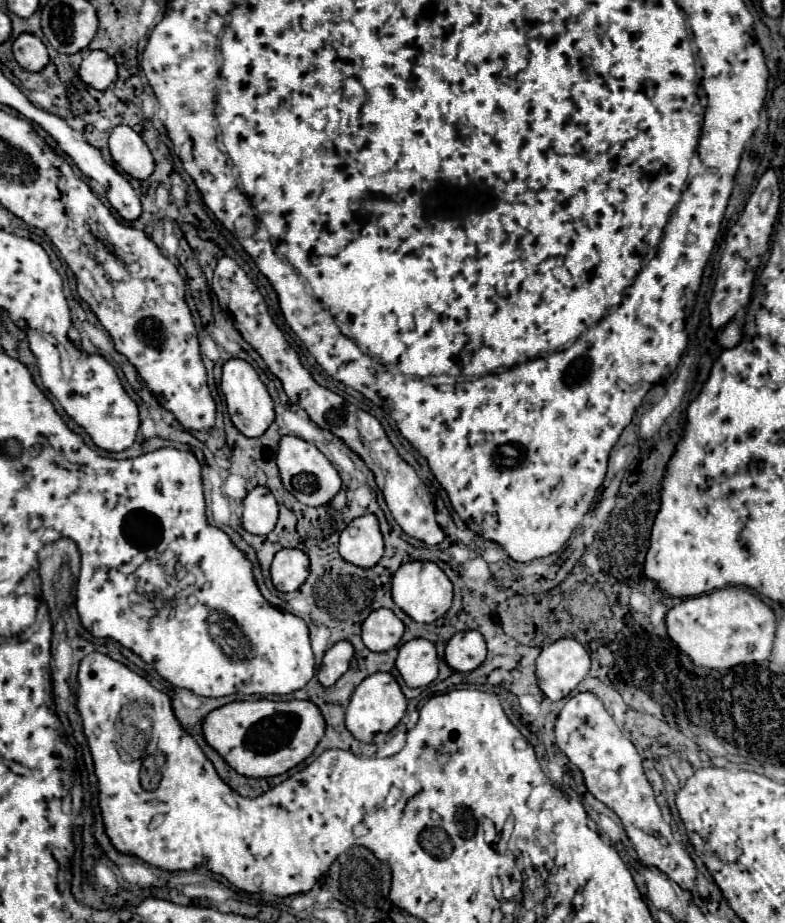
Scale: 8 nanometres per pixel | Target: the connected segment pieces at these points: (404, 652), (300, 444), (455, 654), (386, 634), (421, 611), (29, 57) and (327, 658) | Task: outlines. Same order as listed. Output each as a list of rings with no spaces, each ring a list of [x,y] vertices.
[[[412,639],[398,651],[396,667],[408,687],[430,685],[438,677],[436,645],[428,639]]]
[[[286,435],[280,439],[280,447],[278,447],[278,469],[280,469],[280,477],[284,487],[304,505],[310,507],[318,507],[318,505],[326,505],[342,487],[342,479],[338,475],[338,471],[334,469],[334,465],[324,457],[324,453],[320,453],[320,449],[314,443],[308,443],[300,437],[294,435]]]
[[[480,631],[456,633],[444,653],[446,663],[456,671],[474,671],[486,659],[486,641]]]
[[[390,609],[372,611],[362,623],[362,641],[370,651],[388,651],[404,635],[404,623]]]
[[[410,561],[400,565],[392,579],[394,603],[418,623],[434,623],[452,605],[452,583],[446,573],[432,561]]]
[[[30,33],[20,35],[14,41],[12,51],[14,51],[14,59],[18,61],[18,65],[26,71],[32,71],[32,73],[42,71],[50,63],[46,45],[36,35],[30,35]]]
[[[338,641],[334,647],[330,647],[324,655],[324,661],[318,669],[318,681],[324,687],[334,685],[350,667],[350,661],[354,657],[354,647],[350,641]]]

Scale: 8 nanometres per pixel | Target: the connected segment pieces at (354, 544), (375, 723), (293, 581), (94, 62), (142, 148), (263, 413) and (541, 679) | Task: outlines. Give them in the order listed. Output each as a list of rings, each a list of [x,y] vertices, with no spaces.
[[[372,513],[354,519],[340,535],[340,555],[358,567],[374,567],[382,553],[384,539],[378,519]]]
[[[380,671],[380,673],[366,677],[356,687],[356,691],[350,699],[350,705],[346,709],[346,727],[358,741],[372,743],[376,733],[392,731],[398,725],[398,721],[404,717],[404,713],[406,713],[406,697],[402,695],[402,689],[400,689],[396,677]]]
[[[280,549],[272,561],[272,583],[278,591],[290,593],[296,591],[306,579],[310,561],[308,555],[300,549]]]
[[[88,51],[80,65],[80,77],[94,89],[108,89],[118,79],[118,67],[106,51]]]
[[[118,125],[110,133],[112,159],[134,179],[148,179],[154,173],[154,157],[142,137],[128,125]]]
[[[230,359],[224,363],[220,387],[222,387],[222,393],[226,397],[226,405],[228,405],[228,413],[230,413],[232,423],[246,437],[260,437],[274,421],[274,403],[272,403],[272,397],[270,397],[266,385],[260,381],[256,369],[248,361]]]
[[[558,639],[546,645],[536,659],[538,685],[552,701],[570,695],[588,671],[590,655],[576,639]]]

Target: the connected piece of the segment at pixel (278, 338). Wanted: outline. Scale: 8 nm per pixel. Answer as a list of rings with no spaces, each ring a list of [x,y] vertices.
[[[232,257],[218,259],[212,289],[218,295],[220,307],[226,309],[232,315],[234,325],[242,333],[242,337],[262,355],[268,369],[282,381],[282,387],[284,387],[290,403],[302,407],[316,425],[320,425],[322,429],[332,431],[336,437],[340,437],[372,469],[372,473],[376,477],[376,483],[384,493],[384,499],[386,499],[386,505],[388,505],[390,513],[396,519],[396,523],[404,529],[404,533],[408,533],[410,537],[416,537],[418,541],[424,541],[426,545],[438,545],[444,539],[444,531],[436,523],[434,499],[432,499],[428,487],[416,475],[414,467],[408,465],[398,455],[396,447],[386,437],[386,431],[380,425],[380,421],[374,415],[370,415],[370,413],[358,409],[356,405],[344,401],[334,391],[318,385],[312,379],[312,375],[300,363],[298,353],[288,345],[282,331],[272,321],[272,317],[268,313],[268,307],[266,307],[266,301],[258,293],[258,287],[238,267],[238,263]]]

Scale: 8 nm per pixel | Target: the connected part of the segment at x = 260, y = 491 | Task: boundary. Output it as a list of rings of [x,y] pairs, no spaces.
[[[256,487],[244,499],[242,525],[254,535],[268,535],[278,521],[278,501],[268,487]]]

